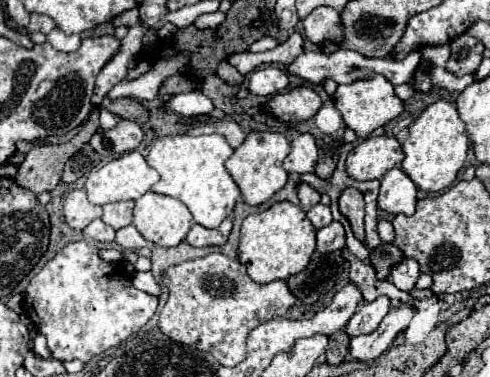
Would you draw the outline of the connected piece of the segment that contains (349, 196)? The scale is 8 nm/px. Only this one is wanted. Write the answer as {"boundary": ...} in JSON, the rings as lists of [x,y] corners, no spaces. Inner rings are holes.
{"boundary":[[[347,188],[339,198],[339,208],[341,208],[341,214],[349,218],[353,232],[359,234],[359,218],[357,218],[357,214],[361,214],[361,210],[365,208],[361,192],[357,192],[355,188]]]}

